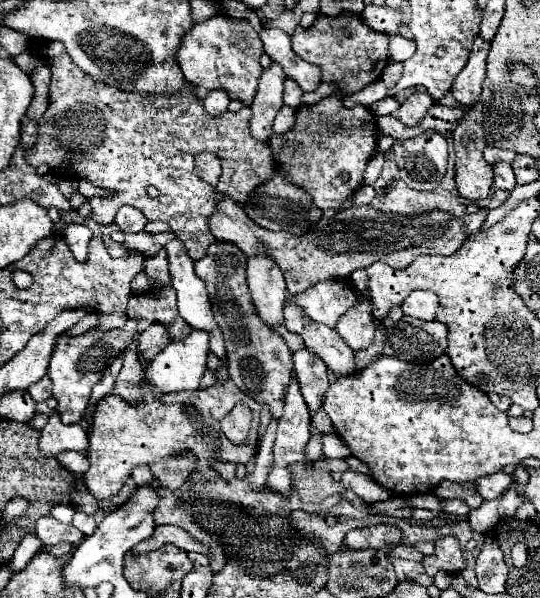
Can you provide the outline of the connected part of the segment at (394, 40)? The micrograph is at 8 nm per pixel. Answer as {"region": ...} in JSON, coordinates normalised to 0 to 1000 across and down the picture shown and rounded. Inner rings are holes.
{"region":[[[739,57],[720,60],[720,80],[724,80],[724,100],[739,100],[739,104],[746,104],[769,90],[769,70],[754,67]]]}

